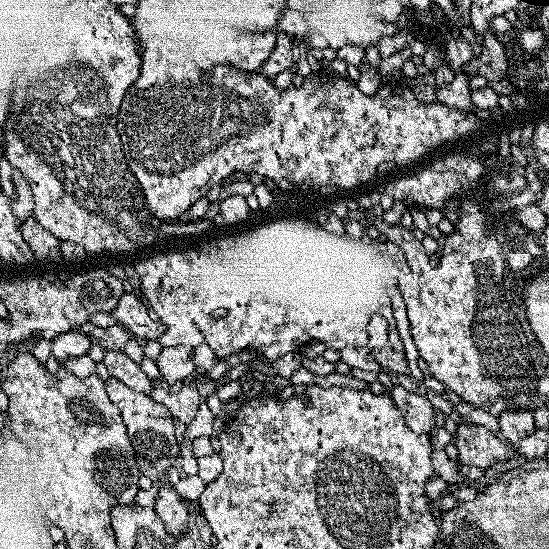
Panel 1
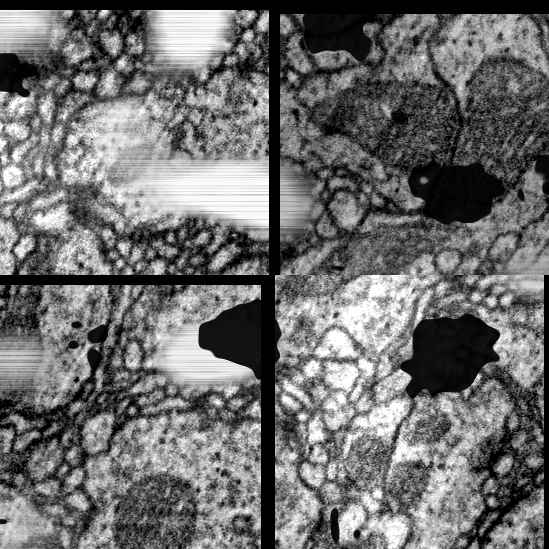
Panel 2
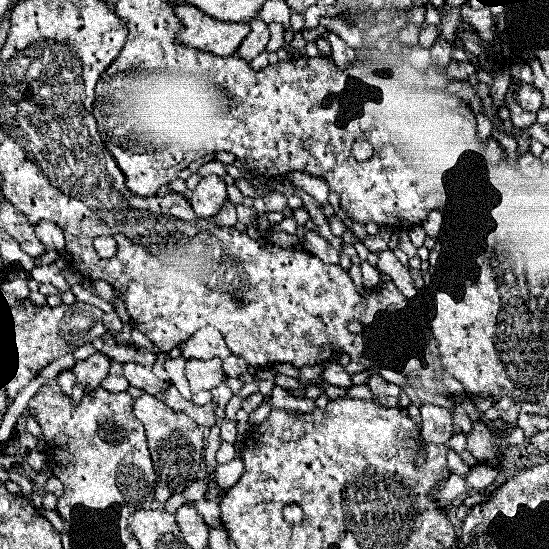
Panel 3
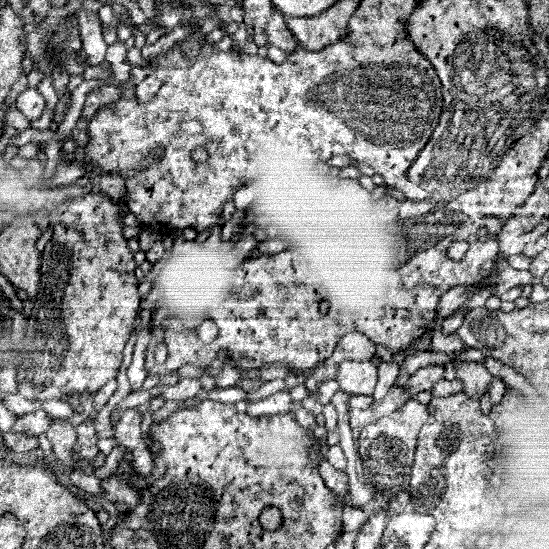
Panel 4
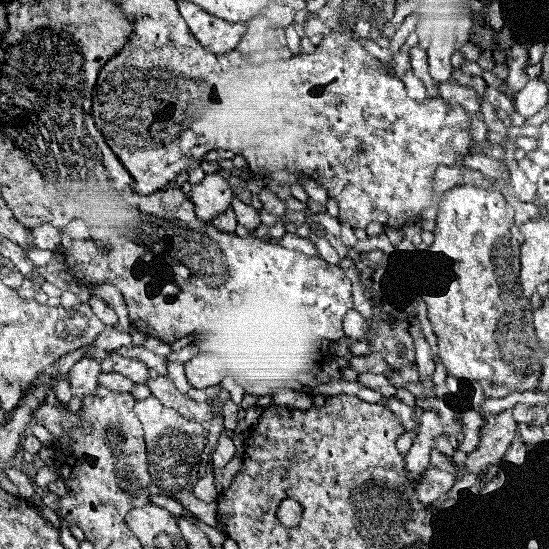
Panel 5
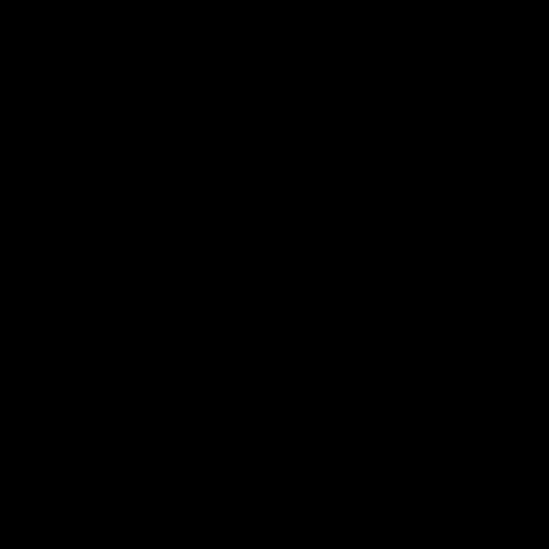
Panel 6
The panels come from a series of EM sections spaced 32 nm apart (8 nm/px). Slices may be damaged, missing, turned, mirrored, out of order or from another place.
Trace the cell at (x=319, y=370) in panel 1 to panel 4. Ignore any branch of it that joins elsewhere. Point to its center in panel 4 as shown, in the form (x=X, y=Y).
(x=232, y=375)

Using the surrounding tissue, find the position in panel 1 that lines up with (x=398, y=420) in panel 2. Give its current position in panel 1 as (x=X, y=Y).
(x=120, y=406)

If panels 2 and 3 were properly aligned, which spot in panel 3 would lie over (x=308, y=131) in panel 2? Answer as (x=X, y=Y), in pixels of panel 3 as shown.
(x=245, y=117)

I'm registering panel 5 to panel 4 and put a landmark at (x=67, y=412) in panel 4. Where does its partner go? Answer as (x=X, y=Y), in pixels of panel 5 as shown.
(x=495, y=407)

